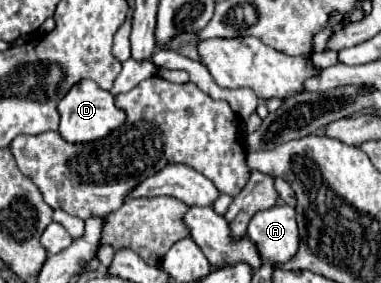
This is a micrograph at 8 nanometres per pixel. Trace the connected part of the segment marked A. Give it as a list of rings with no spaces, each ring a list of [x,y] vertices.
[[[275,205],[255,213],[247,227],[247,237],[255,243],[259,257],[269,263],[287,263],[299,247],[295,211],[289,205]]]

